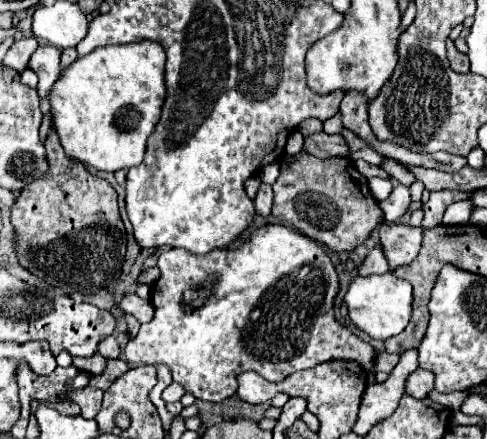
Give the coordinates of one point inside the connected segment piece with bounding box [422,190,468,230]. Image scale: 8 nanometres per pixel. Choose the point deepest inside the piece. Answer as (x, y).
(438, 202)

